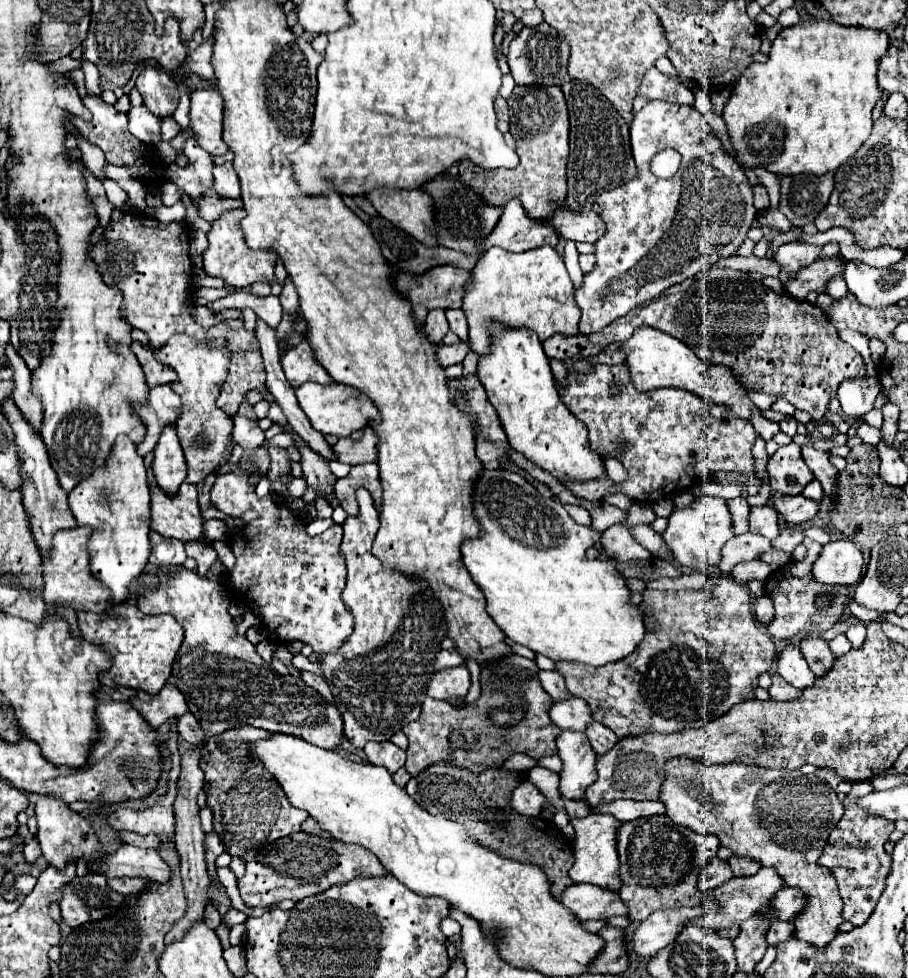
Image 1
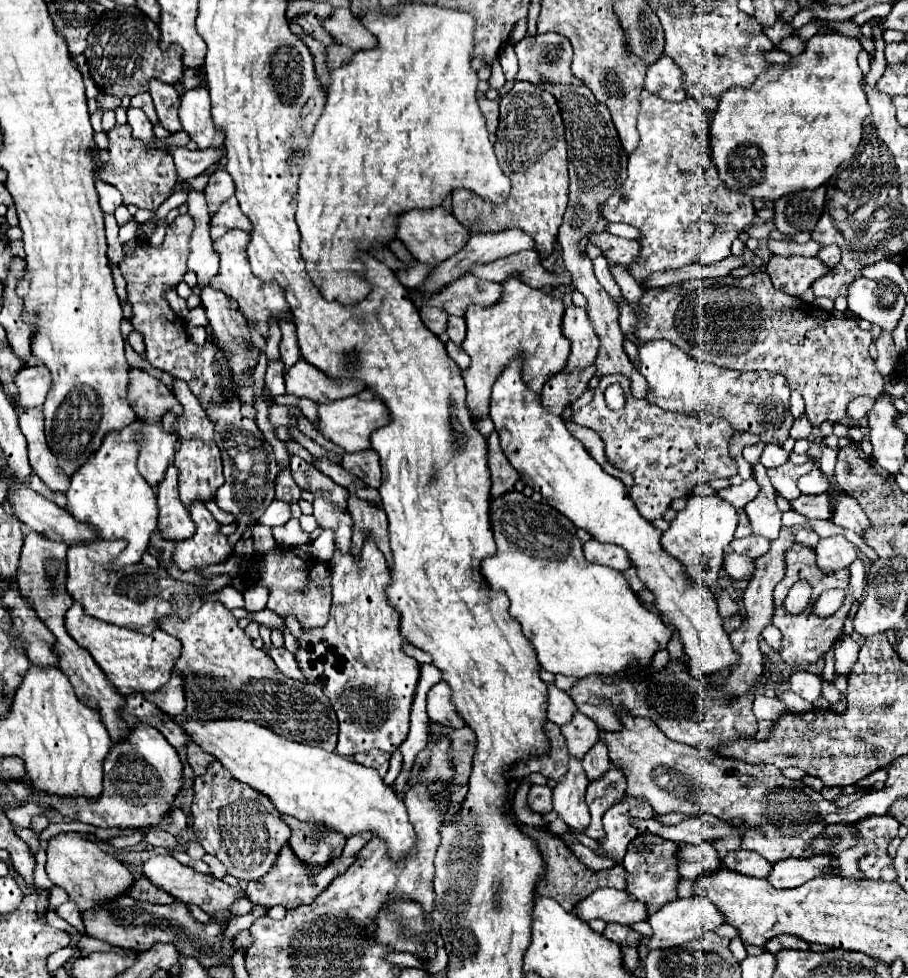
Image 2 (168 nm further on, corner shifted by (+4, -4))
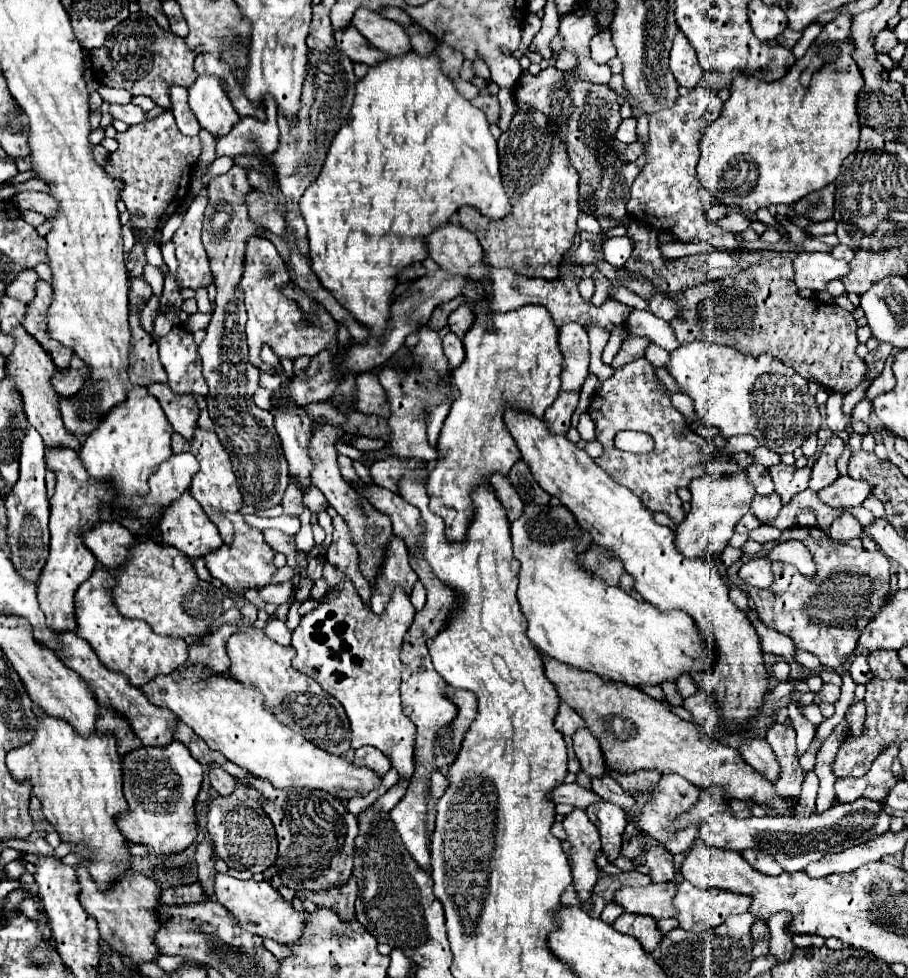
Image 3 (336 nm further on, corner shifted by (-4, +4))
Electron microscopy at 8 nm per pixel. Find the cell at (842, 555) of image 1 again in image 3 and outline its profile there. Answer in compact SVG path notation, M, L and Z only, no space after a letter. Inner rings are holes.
M842 512L842 514L832 522L828 534L830 534L830 538L834 538L836 542L850 540L850 538L860 538L862 526L858 524L858 520L856 520L852 514Z

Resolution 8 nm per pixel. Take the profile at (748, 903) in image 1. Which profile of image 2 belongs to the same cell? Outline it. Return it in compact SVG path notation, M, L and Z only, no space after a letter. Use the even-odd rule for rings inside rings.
M814 856L810 860L782 860L772 864L770 874L766 876L768 884L778 888L778 890L786 890L786 888L798 888L804 882L808 882L810 878L818 876L818 874L830 874L832 866L830 866L830 856Z

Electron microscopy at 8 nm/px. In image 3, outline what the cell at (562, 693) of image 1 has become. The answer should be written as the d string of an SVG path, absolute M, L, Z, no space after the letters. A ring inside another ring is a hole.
M564 702L560 704L560 712L556 716L556 730L564 736L574 736L576 730L584 728L586 724L582 722L582 718L578 718L578 714L574 714L574 710L570 710L570 706L566 706Z

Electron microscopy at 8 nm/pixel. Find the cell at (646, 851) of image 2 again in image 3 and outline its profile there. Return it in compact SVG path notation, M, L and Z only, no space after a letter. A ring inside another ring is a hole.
M656 840L650 842L648 852L644 854L646 868L650 870L650 876L654 882L670 882L674 880L674 866L672 866L672 854L660 846Z

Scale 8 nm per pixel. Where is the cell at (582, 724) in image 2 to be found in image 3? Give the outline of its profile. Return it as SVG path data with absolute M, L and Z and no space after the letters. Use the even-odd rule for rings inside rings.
M586 728L574 734L574 752L580 762L580 770L588 778L602 778L602 774L606 772L606 766L600 754L600 746L598 746L598 740Z

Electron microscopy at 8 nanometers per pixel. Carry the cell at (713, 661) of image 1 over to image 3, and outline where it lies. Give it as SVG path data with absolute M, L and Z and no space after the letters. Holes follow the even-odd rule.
M758 738L742 744L740 748L744 760L760 774L764 776L768 782L776 784L778 778L780 778L780 766L776 762L776 756L774 752L770 750L770 746L766 742L760 742Z

